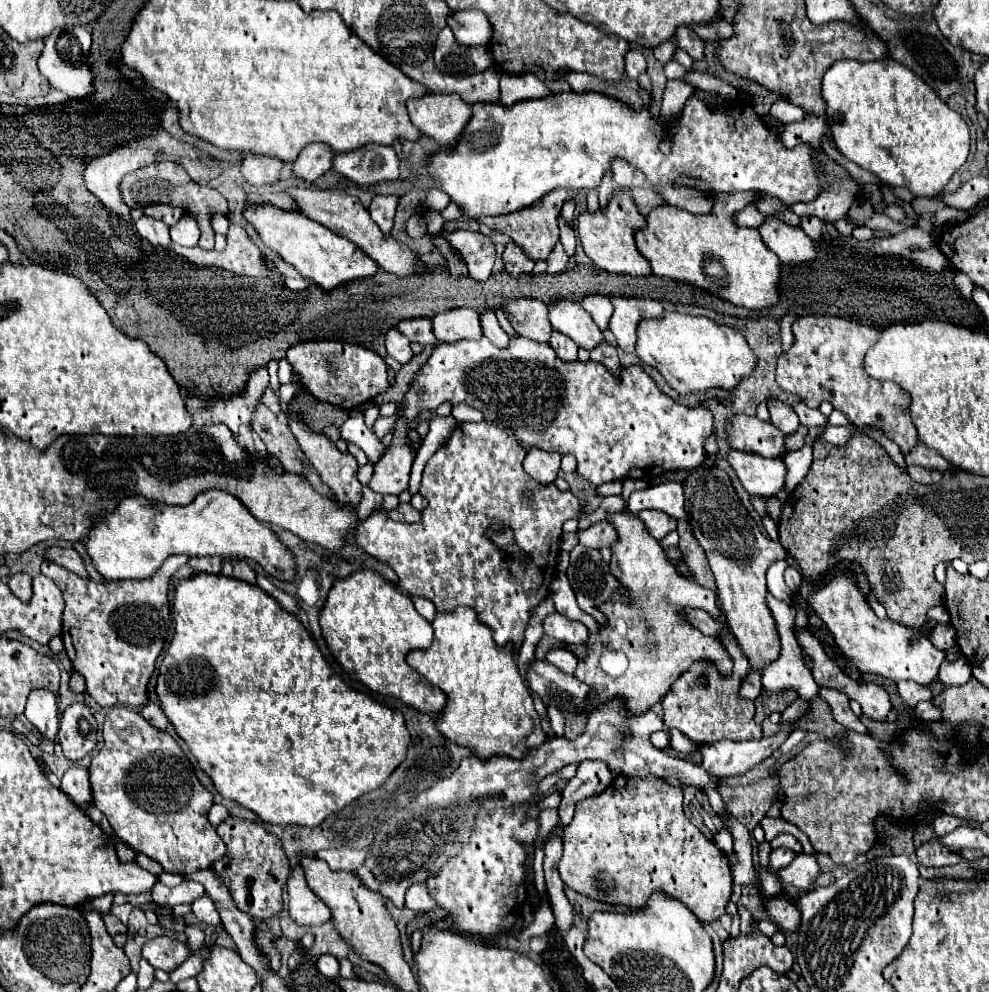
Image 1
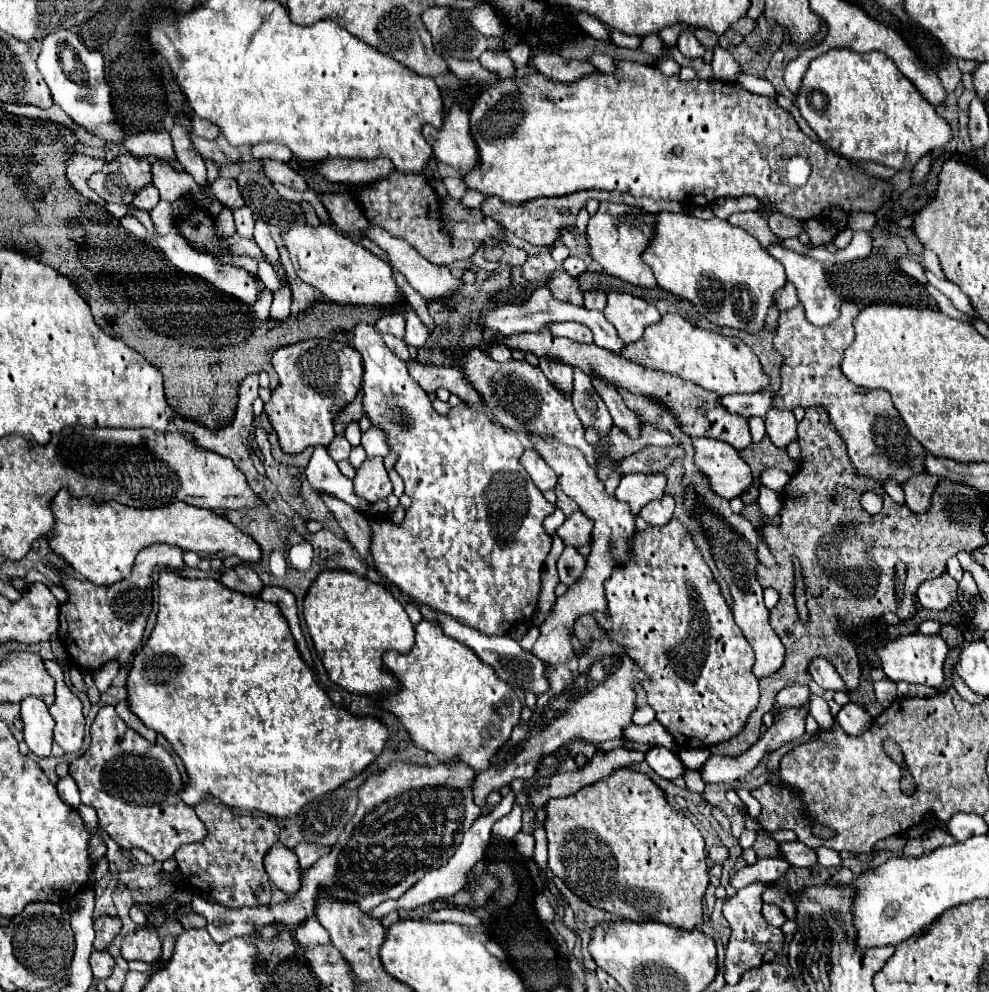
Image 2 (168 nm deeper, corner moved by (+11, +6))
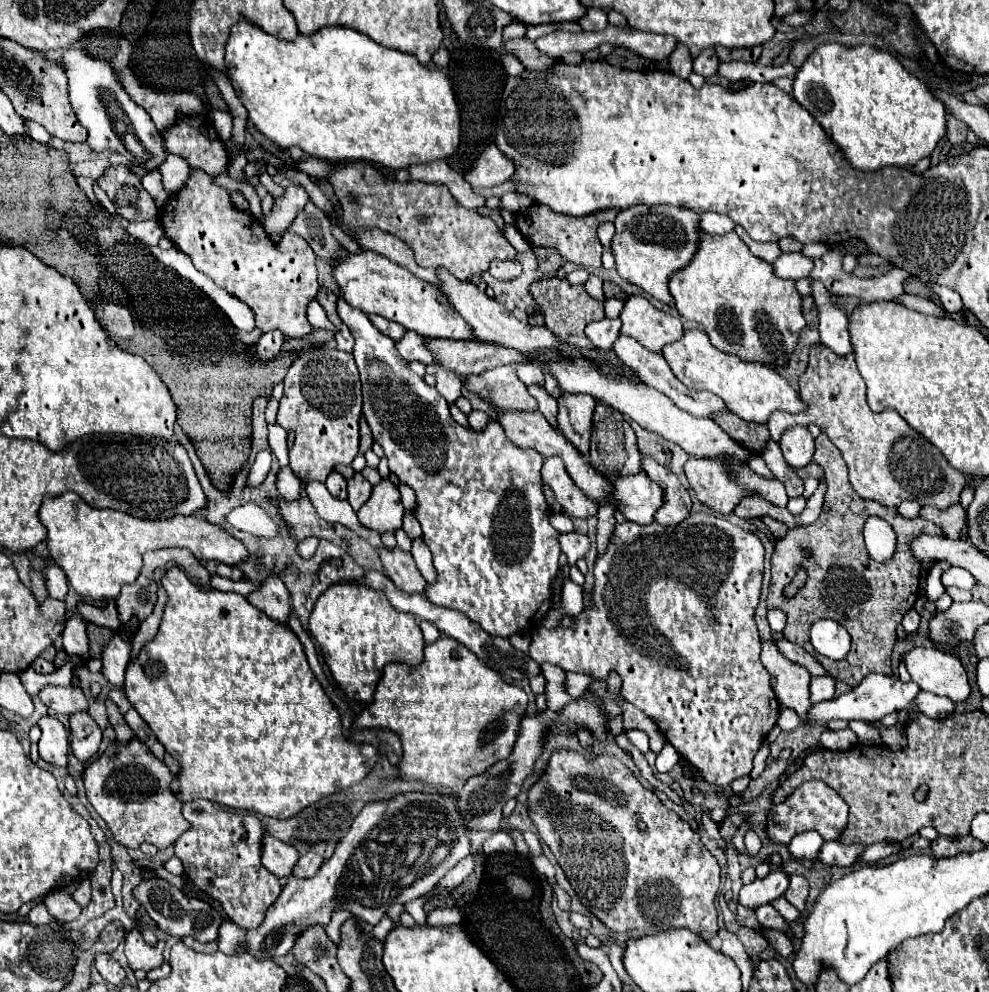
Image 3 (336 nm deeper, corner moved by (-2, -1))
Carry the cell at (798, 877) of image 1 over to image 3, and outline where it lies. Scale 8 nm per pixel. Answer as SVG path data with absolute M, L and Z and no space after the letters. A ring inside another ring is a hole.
M773 869L765 879L755 879L753 883L743 885L739 893L739 903L749 909L755 909L781 897L787 887L789 887L789 875L783 869Z

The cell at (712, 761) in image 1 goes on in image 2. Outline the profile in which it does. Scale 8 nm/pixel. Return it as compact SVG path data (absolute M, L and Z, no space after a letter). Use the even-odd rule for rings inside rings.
M794 684L790 688L784 688L782 694L776 696L776 706L798 706L804 704L810 698L808 684Z

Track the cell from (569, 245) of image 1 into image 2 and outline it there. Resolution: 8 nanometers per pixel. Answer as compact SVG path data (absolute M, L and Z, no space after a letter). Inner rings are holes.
M568 258L568 260L562 264L562 268L564 268L570 276L574 276L574 278L578 278L582 272L586 272L586 266L584 266L582 260L578 260L578 258Z

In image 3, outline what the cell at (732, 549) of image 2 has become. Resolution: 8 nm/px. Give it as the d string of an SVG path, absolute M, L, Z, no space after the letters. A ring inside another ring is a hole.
M761 641L761 661L771 675L771 687L781 701L783 707L793 709L799 717L807 715L811 707L809 701L809 681L811 675L799 667L799 663L791 663L785 655L775 647L775 641Z

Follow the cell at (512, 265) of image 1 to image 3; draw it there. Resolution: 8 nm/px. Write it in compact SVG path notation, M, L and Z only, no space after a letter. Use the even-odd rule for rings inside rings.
M493 261L489 267L489 273L495 279L509 281L509 279L515 279L521 275L521 265L517 261Z

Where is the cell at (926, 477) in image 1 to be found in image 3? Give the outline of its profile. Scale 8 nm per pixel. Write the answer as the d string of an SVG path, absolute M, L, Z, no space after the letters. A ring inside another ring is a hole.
M955 503L955 505L947 507L947 509L923 507L919 515L921 515L923 519L933 521L935 525L939 525L949 539L959 539L961 527L965 525L965 511L963 511L961 503Z

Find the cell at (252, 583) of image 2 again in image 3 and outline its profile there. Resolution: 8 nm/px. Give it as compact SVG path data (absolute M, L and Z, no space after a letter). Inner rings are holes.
M269 575L259 589L247 595L247 601L267 613L273 621L287 623L291 605L289 605L289 591L277 575Z

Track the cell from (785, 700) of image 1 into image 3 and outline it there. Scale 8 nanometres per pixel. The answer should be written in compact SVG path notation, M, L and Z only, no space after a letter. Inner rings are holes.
M825 433L815 439L813 461L819 463L827 473L825 503L815 523L789 529L787 535L775 543L775 551L771 555L771 587L767 595L767 607L785 611L787 627L783 635L791 643L801 645L807 653L817 657L831 677L845 681L855 689L871 673L883 673L887 677L891 675L891 649L897 639L895 629L903 615L913 609L919 593L921 567L919 559L911 555L911 539L923 533L943 535L943 531L941 527L935 527L935 523L927 523L921 517L905 519L895 507L861 499L847 479L847 465L843 463L839 449L827 439ZM869 515L883 517L897 533L897 551L893 559L885 563L873 561L865 549L863 525ZM799 567L805 567L809 577L793 597L787 597L783 591L793 581ZM819 619L833 619L849 631L851 651L845 659L827 659L811 647L809 629Z

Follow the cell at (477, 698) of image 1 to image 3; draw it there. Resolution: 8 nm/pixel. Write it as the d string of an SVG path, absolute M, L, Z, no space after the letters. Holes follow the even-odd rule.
M441 635L435 643L425 647L421 665L409 667L407 663L389 663L377 685L373 703L363 709L353 721L355 729L387 727L401 737L403 759L399 773L405 779L419 779L427 785L459 789L469 777L481 775L499 759L507 759L517 739L519 721L525 717L527 695L523 689L507 685L491 667L483 665L467 647Z

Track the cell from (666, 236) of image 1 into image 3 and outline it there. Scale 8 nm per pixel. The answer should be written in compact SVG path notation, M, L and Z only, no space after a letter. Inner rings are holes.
M699 231L699 247L691 259L691 265L671 275L669 291L681 317L699 321L717 349L739 355L745 361L759 361L777 367L785 365L797 343L797 333L805 327L803 297L795 289L795 281L779 279L773 271L773 265L751 255L749 247L739 239L735 231L717 237Z

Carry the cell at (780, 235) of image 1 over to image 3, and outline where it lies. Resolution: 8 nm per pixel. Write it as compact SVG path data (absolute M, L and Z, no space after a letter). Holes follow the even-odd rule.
M811 279L813 299L819 309L819 335L821 341L833 349L837 355L847 355L853 351L851 337L849 337L849 317L847 313L837 305L837 297L829 293L823 283Z

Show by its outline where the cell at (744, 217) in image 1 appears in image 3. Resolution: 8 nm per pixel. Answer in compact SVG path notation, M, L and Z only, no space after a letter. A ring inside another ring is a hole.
M739 225L735 226L734 231L746 243L746 245L748 245L751 253L757 255L757 257L763 257L763 261L773 263L775 259L781 257L783 251L779 249L779 245L777 245L775 241L769 241L769 243L757 243L757 241L753 241L753 239L747 235L747 231Z

